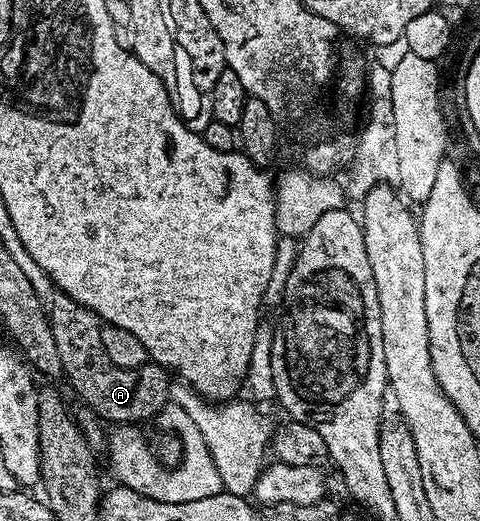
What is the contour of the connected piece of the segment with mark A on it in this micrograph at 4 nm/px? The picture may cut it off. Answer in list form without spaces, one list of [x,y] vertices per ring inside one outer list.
[[[61,291],[55,292],[48,301],[48,316],[50,318],[50,326],[52,327],[52,336],[56,339],[56,347],[60,350],[60,363],[62,364],[62,372],[65,380],[70,380],[70,385],[76,392],[82,396],[81,404],[95,413],[103,422],[118,421],[114,423],[138,423],[134,421],[146,421],[149,417],[157,418],[162,410],[166,408],[170,400],[170,383],[172,380],[171,374],[163,369],[161,365],[147,363],[136,367],[135,369],[125,369],[124,367],[116,367],[116,363],[112,363],[112,359],[108,359],[108,351],[104,351],[104,343],[100,340],[100,331],[102,330],[103,322],[94,314],[91,309],[84,307],[80,303],[76,303],[76,299],[72,299],[67,293]]]

